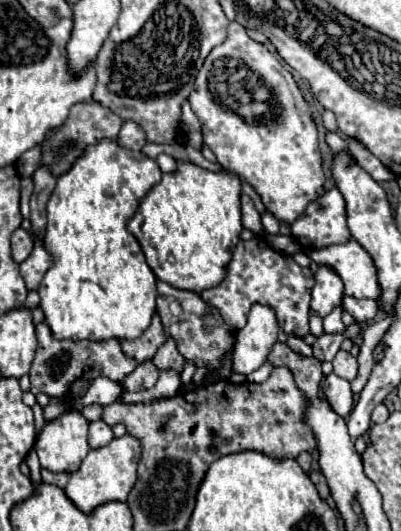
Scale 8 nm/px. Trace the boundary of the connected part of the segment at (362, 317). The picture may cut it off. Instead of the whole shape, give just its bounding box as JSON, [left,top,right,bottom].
[343,297,379,323]

